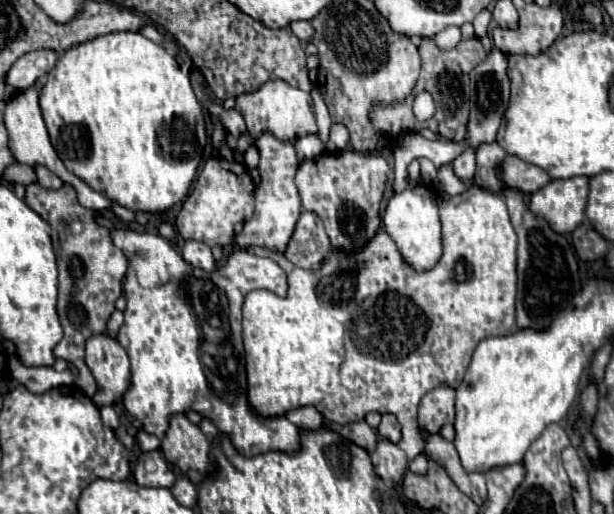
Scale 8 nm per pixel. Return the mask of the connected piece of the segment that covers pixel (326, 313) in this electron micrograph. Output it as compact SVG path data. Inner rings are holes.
M472 186L468 192L458 194L458 196L448 196L448 194L438 196L438 208L440 208L440 222L442 222L444 254L442 254L440 262L428 272L416 272L410 266L406 266L400 252L396 250L394 240L384 230L380 230L370 240L370 244L358 254L350 256L350 254L344 254L344 252L332 252L332 256L326 258L324 266L318 268L318 270L302 270L302 268L294 266L292 262L288 262L282 254L274 254L274 252L266 250L266 248L258 248L258 246L248 248L250 254L266 256L266 258L276 260L276 264L282 266L282 270L288 276L288 296L286 298L280 298L280 296L276 296L276 294L272 294L268 290L255 290L246 296L246 302L244 302L242 308L242 337L244 350L246 350L248 398L250 398L250 406L254 406L254 410L258 410L258 414L266 414L266 418L268 416L276 418L276 416L284 416L288 410L294 410L294 408L300 408L300 406L316 406L328 420L334 420L338 424L364 420L364 416L368 412L394 414L398 418L398 422L402 424L402 438L400 438L398 446L408 454L410 460L414 460L422 452L424 444L422 444L420 432L412 432L412 428L416 428L414 420L416 420L418 404L420 404L422 396L426 392L434 390L440 384L458 388L462 378L464 378L464 372L466 372L466 368L470 364L472 352L474 352L474 348L478 346L480 340L492 338L492 336L514 334L514 330L518 330L516 322L514 322L514 314L516 314L514 312L514 300L516 300L516 244L518 244L518 240L516 240L516 232L514 232L506 202L502 200L502 196L492 194L490 190ZM380 354L396 354L398 358L396 358L396 362L392 366L388 364L388 368L384 364L384 370L382 370L382 362L378 360Z

